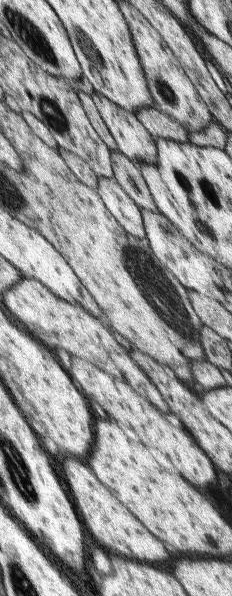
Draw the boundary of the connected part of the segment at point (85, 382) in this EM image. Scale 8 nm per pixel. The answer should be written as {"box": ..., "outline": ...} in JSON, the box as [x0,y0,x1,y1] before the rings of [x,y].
{"box":[67,356,215,488],"outline":[[[71,356],[71,366],[67,372],[73,382],[77,384],[79,392],[91,400],[93,404],[97,402],[103,412],[109,416],[109,420],[113,420],[119,426],[129,426],[135,430],[135,434],[139,434],[139,440],[147,446],[147,448],[157,448],[159,452],[163,452],[171,464],[175,466],[175,470],[193,486],[197,488],[205,488],[207,484],[215,484],[215,466],[213,462],[207,458],[207,454],[195,444],[195,438],[183,428],[175,428],[171,426],[165,418],[163,412],[159,412],[147,398],[143,398],[141,394],[137,394],[127,382],[121,382],[117,378],[113,378],[111,374],[107,374],[105,370],[101,370],[99,366],[87,362],[85,358],[79,356]]]}

